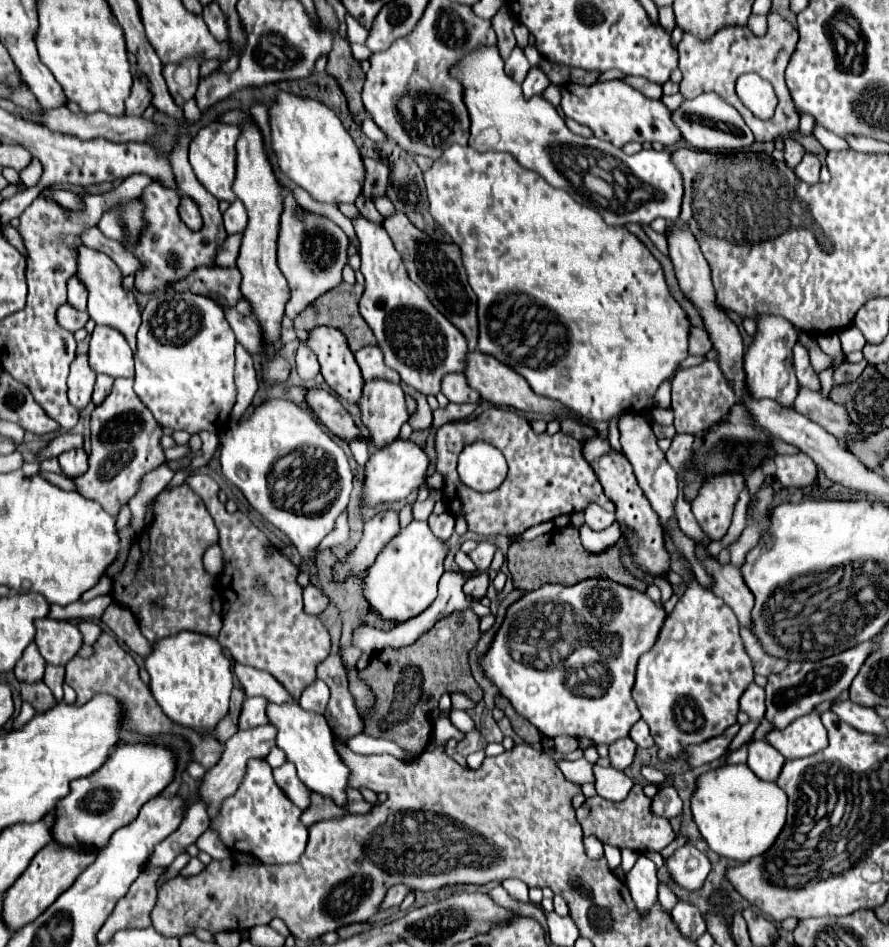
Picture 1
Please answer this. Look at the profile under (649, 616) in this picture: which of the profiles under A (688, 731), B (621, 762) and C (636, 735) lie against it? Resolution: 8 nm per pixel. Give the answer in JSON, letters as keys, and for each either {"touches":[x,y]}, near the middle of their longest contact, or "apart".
{"A":{"touches":[636,668]},"B":{"touches":[618,740]},"C":{"touches":[631,726]}}

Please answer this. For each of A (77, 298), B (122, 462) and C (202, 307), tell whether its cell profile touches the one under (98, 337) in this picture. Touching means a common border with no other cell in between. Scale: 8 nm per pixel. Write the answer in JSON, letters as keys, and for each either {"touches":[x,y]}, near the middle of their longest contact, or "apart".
{"A":"apart","B":{"touches":[123,377]},"C":{"touches":[134,364]}}

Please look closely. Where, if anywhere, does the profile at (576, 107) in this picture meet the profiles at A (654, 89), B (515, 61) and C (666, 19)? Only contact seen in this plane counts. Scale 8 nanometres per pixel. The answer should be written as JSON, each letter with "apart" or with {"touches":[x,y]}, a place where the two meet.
{"A":{"touches":[639,90]},"B":"apart","C":"apart"}

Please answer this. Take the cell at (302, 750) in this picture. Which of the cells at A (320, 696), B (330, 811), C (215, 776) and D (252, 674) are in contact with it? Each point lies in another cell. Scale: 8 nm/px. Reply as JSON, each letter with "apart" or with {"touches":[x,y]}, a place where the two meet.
{"A":{"touches":[310,710]},"B":{"touches":[327,799]},"C":{"touches":[276,731]},"D":{"touches":[283,703]}}

